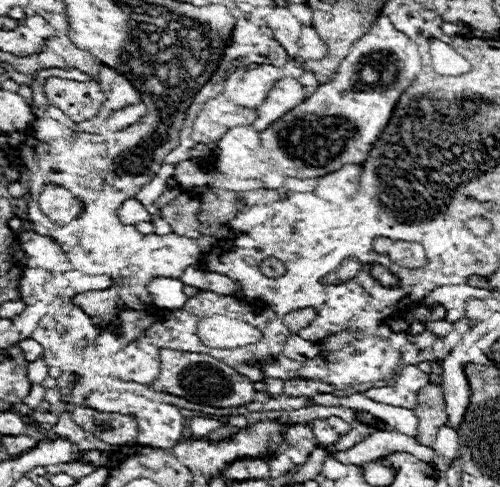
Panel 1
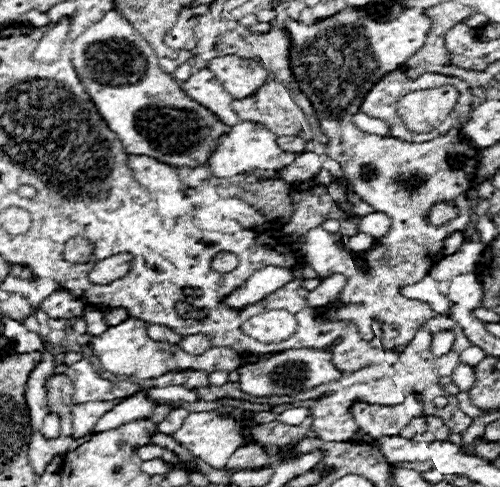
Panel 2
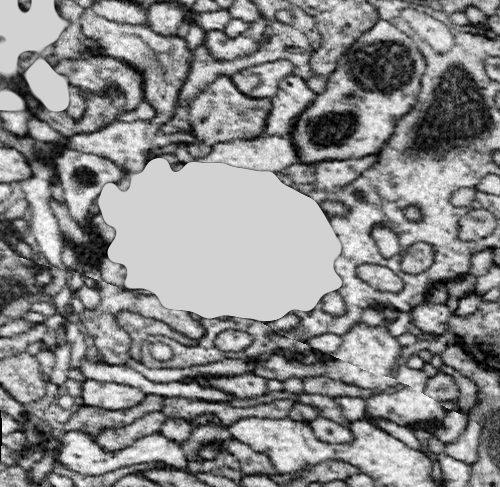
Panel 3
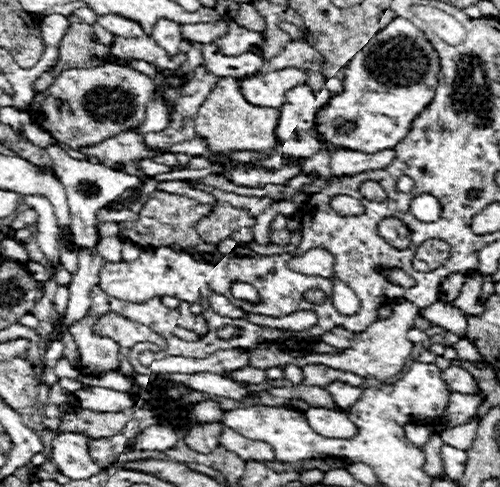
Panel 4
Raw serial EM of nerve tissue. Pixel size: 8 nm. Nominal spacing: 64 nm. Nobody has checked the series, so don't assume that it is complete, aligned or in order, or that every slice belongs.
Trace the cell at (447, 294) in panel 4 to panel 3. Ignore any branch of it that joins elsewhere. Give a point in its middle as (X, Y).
(439, 294)

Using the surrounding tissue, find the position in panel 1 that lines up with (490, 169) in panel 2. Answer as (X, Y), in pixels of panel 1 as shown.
(13, 161)

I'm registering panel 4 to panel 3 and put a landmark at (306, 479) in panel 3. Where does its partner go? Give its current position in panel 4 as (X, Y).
(303, 469)

